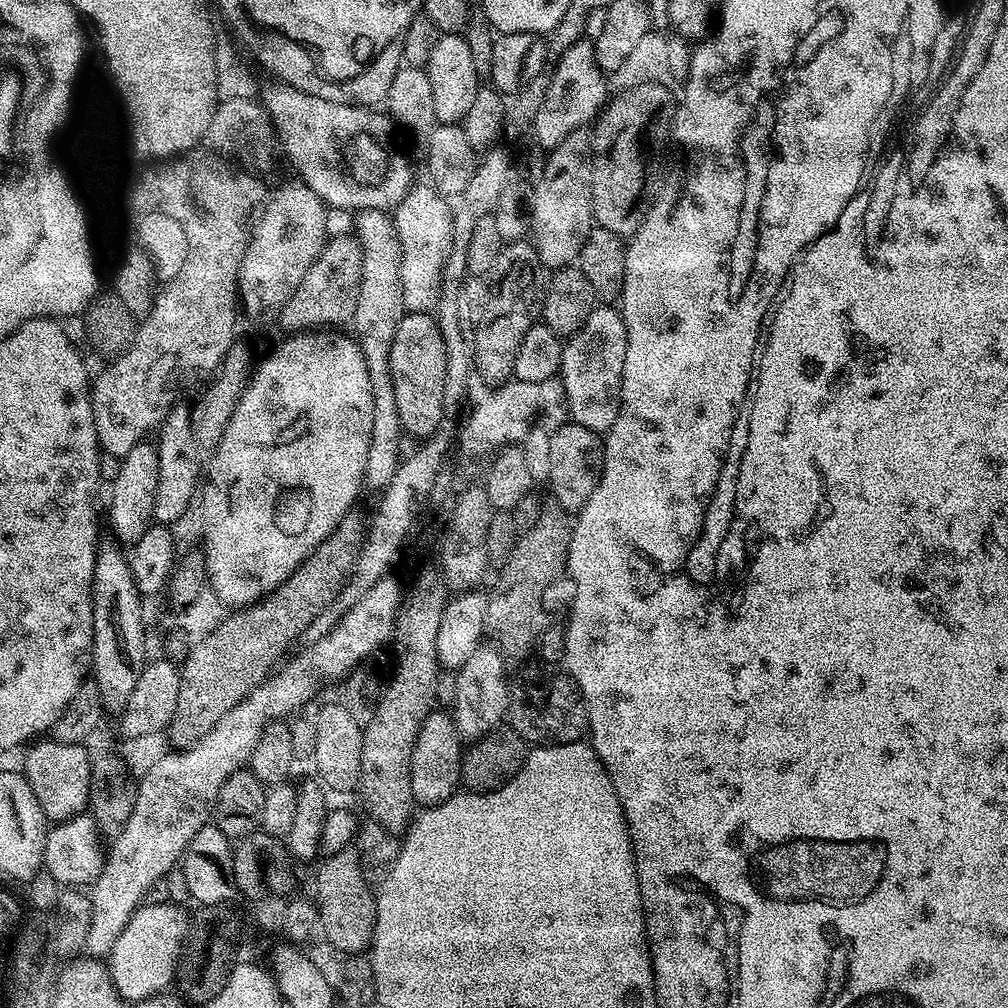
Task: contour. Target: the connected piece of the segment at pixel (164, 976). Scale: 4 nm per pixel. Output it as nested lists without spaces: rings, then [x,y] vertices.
[[[145,903],[132,913],[126,930],[118,934],[110,957],[110,971],[114,986],[125,1001],[135,1002],[155,996],[169,987],[172,976],[177,975],[178,965],[186,943],[190,920],[184,917],[179,903]]]

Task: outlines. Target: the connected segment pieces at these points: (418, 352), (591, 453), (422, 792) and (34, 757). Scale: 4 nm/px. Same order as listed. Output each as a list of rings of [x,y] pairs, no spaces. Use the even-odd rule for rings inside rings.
[[[408,312],[398,322],[394,346],[390,346],[390,378],[394,382],[394,402],[398,402],[400,427],[405,433],[427,438],[438,430],[444,418],[446,386],[446,346],[435,315]]]
[[[564,424],[548,440],[548,484],[557,505],[569,514],[578,514],[586,506],[590,494],[604,473],[604,441],[601,433],[581,424]]]
[[[434,710],[422,722],[418,742],[414,742],[414,754],[410,762],[410,790],[417,805],[433,808],[456,795],[461,787],[460,764],[463,762],[463,746],[455,720],[444,710]]]
[[[51,738],[45,740],[29,750],[22,774],[30,782],[30,790],[34,790],[34,798],[38,798],[38,806],[42,806],[49,821],[69,820],[88,808],[93,757],[88,756],[84,744],[67,744]]]

